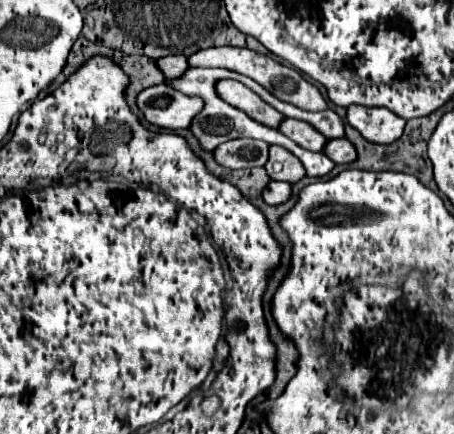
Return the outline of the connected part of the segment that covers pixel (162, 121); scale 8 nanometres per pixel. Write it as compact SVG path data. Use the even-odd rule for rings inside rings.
M154 85L138 93L138 109L144 119L164 129L186 129L202 109L200 97L182 95L166 85Z

